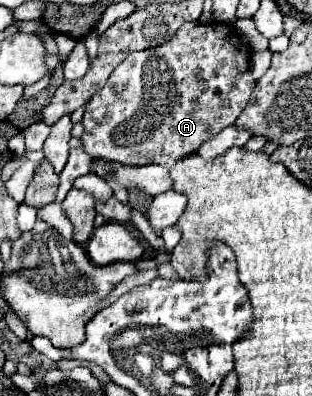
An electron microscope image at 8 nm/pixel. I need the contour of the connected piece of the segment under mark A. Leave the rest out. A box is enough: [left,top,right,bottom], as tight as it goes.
[80,21,256,167]

